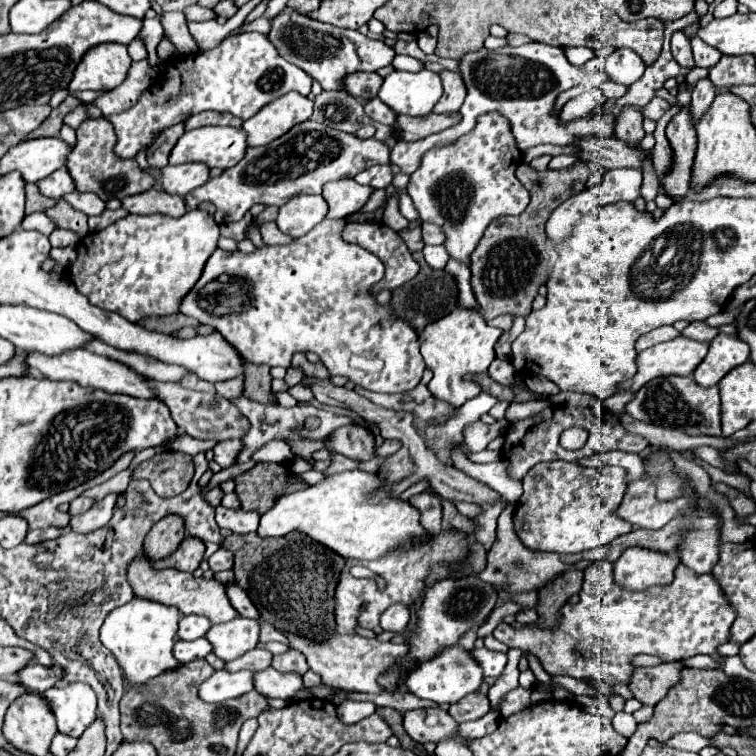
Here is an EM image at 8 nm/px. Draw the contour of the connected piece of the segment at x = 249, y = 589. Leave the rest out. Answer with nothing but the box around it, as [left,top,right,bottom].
[222,532,346,642]

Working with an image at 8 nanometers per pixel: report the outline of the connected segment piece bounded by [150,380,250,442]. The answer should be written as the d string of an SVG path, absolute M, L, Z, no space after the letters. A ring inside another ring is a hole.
M156 380L150 386L158 394L158 398L170 408L170 414L172 414L174 422L178 424L178 428L194 438L220 442L220 440L228 440L228 438L242 438L250 428L248 420L238 412L238 408L232 406L226 398L222 398L218 394L194 392L194 390L182 388L180 384L164 384L164 382L156 382Z

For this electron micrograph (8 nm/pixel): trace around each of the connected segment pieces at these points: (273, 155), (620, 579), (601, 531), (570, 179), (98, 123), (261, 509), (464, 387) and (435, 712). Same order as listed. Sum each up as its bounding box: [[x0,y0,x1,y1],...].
[[184,120,390,222],[614,548,676,590],[514,460,634,552],[472,162,590,318],[68,118,154,200],[236,462,308,514],[420,308,502,406],[404,708,458,744]]

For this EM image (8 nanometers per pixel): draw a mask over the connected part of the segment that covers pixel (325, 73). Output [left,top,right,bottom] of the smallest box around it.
[268,8,394,90]

